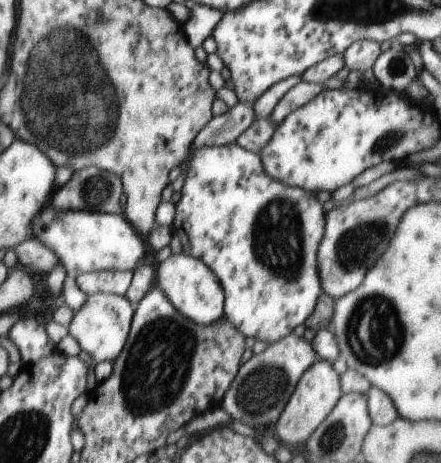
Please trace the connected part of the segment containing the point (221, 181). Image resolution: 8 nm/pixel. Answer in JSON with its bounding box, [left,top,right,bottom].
[173,142,327,345]

